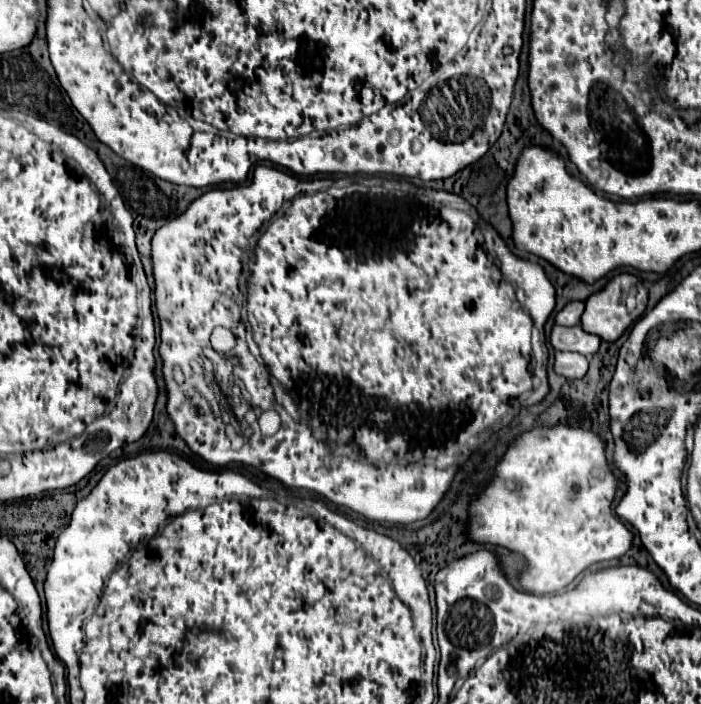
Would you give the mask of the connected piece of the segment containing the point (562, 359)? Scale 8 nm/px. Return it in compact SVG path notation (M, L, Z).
M555 353L555 371L567 379L581 379L589 369L589 359L581 353Z

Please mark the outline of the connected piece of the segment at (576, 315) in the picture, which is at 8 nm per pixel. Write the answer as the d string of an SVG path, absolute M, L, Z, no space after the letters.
M571 301L567 303L555 317L557 325L579 325L581 323L581 313L585 311L585 301Z

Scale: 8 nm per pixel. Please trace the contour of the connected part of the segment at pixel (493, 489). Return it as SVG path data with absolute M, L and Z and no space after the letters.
M563 423L551 429L533 429L509 447L497 467L497 479L471 505L469 533L473 541L503 545L525 559L521 573L523 589L531 593L557 593L565 589L587 567L617 559L631 547L631 531L615 519L611 501L621 481L605 465L603 441L587 429L571 429Z

